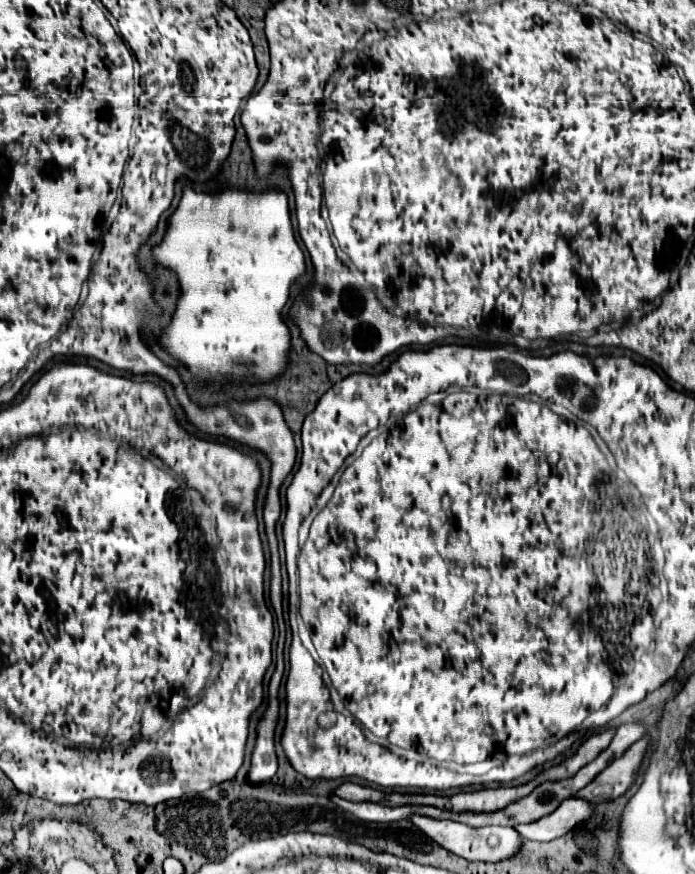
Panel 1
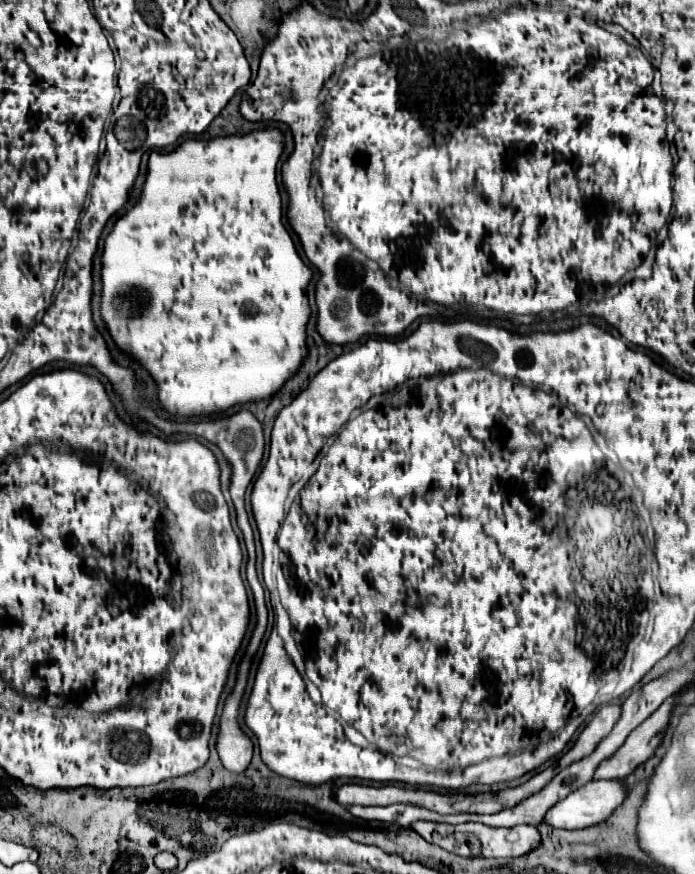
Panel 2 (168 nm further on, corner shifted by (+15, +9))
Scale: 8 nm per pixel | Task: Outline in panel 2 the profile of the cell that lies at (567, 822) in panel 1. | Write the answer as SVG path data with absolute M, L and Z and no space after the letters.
M594 780L588 786L582 786L580 790L574 790L568 798L560 800L546 818L546 824L552 824L554 828L568 828L568 830L580 830L590 828L606 822L610 814L624 802L628 796L628 786L624 786L624 780Z

